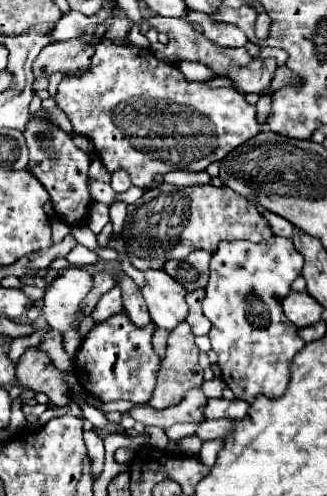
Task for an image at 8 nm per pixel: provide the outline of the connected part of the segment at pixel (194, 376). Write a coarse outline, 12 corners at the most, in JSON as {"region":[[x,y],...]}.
{"region":[[188,323],[168,337],[150,405],[166,409],[200,387],[204,371]]}

